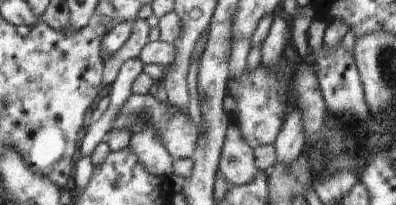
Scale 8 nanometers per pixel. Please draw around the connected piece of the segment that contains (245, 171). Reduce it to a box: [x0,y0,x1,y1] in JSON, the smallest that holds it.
[217,121,256,186]

